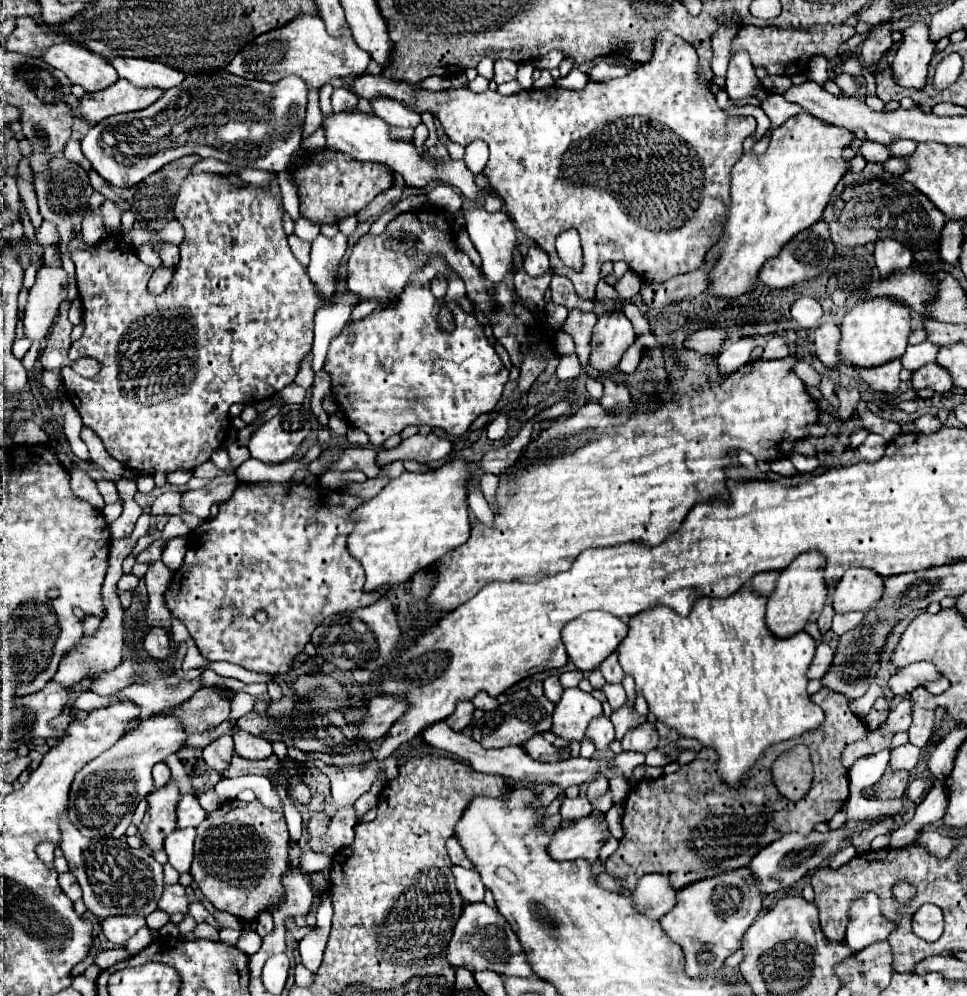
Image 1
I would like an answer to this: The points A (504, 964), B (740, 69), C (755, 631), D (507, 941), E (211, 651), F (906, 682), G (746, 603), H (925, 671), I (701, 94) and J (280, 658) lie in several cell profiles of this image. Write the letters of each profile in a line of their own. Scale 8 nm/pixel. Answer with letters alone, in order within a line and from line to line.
A D
B
C G
E J
F H
I

